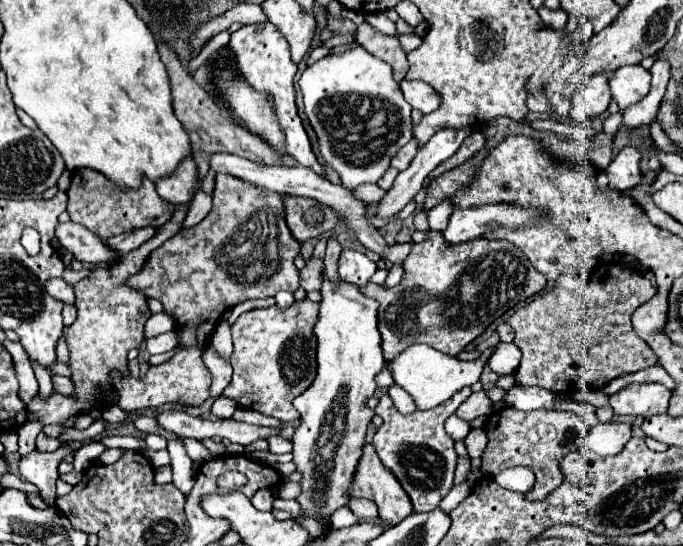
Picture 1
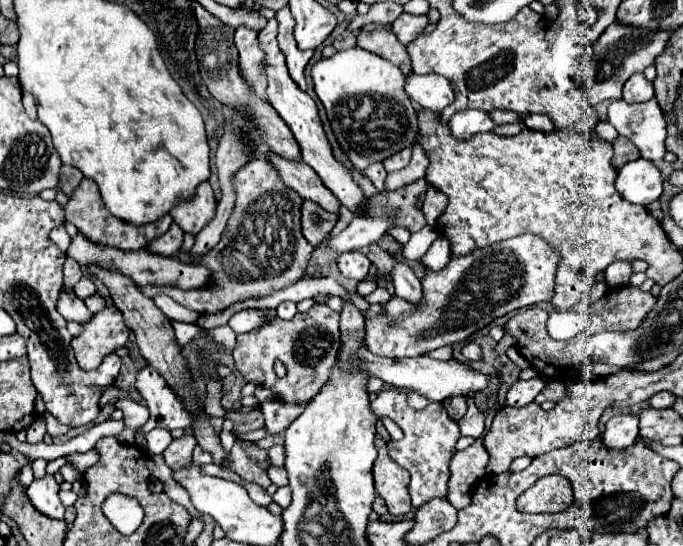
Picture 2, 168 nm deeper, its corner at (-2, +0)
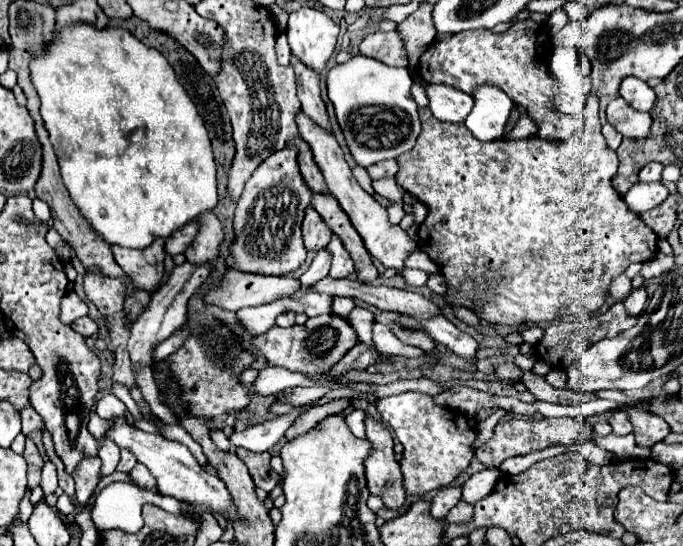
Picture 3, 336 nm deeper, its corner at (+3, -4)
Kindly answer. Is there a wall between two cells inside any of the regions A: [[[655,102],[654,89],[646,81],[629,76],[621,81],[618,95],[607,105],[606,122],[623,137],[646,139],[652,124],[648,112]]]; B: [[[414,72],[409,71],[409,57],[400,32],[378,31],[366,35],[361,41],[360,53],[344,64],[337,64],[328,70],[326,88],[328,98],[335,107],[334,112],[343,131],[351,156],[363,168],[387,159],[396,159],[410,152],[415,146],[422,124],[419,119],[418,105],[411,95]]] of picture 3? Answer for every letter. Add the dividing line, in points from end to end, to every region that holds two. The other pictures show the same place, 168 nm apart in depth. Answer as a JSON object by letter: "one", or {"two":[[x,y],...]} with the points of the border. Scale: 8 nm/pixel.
{"A":{"two":[[618,95],[635,109],[647,113]]},"B":{"two":[[359,53],[378,59],[387,65],[408,67]]}}

